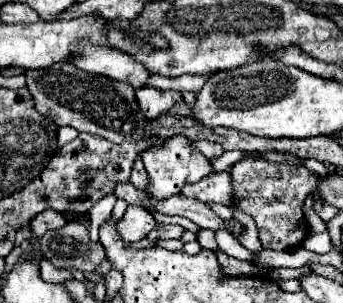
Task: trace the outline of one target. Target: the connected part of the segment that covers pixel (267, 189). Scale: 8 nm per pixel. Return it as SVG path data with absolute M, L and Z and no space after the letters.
M266 159L238 161L230 173L236 189L236 205L240 205L240 209L246 209L246 213L256 221L264 249L290 251L304 241L308 225L302 215L302 203L304 197L312 193L312 185L316 185L316 173L300 165L272 163Z

